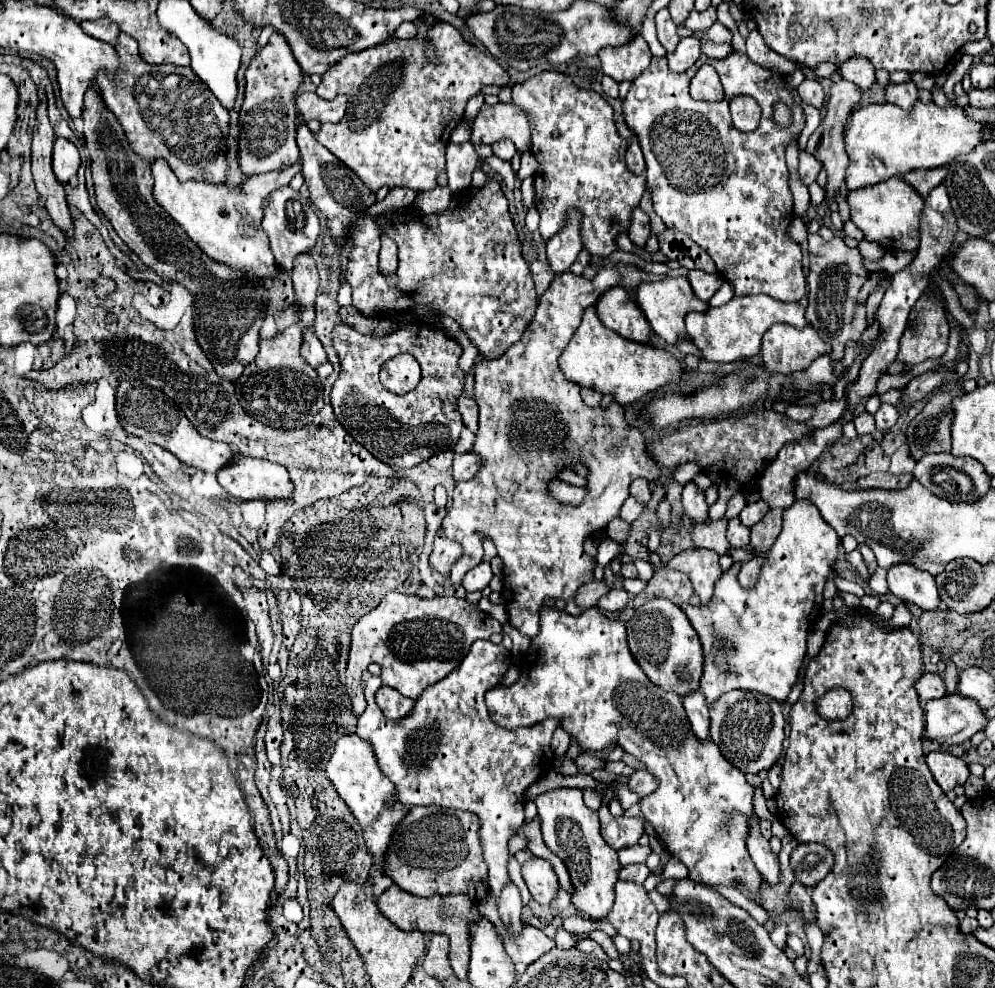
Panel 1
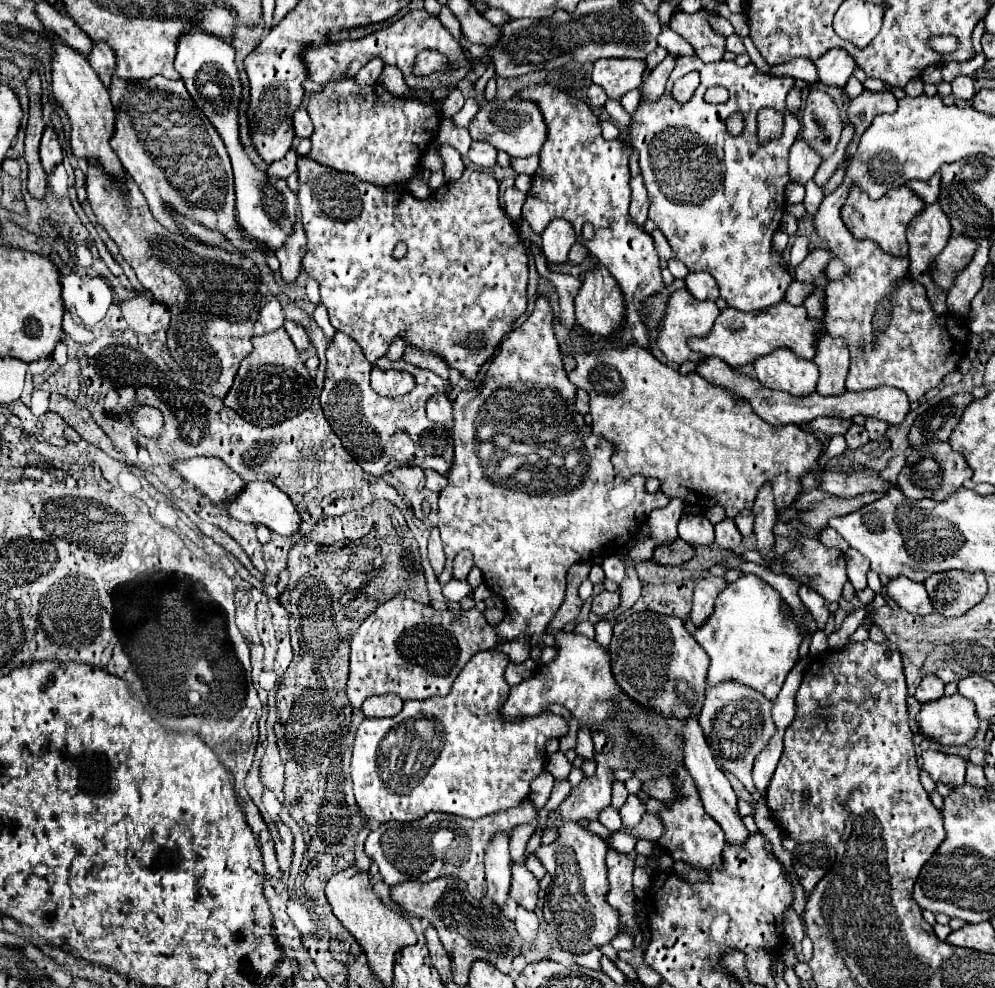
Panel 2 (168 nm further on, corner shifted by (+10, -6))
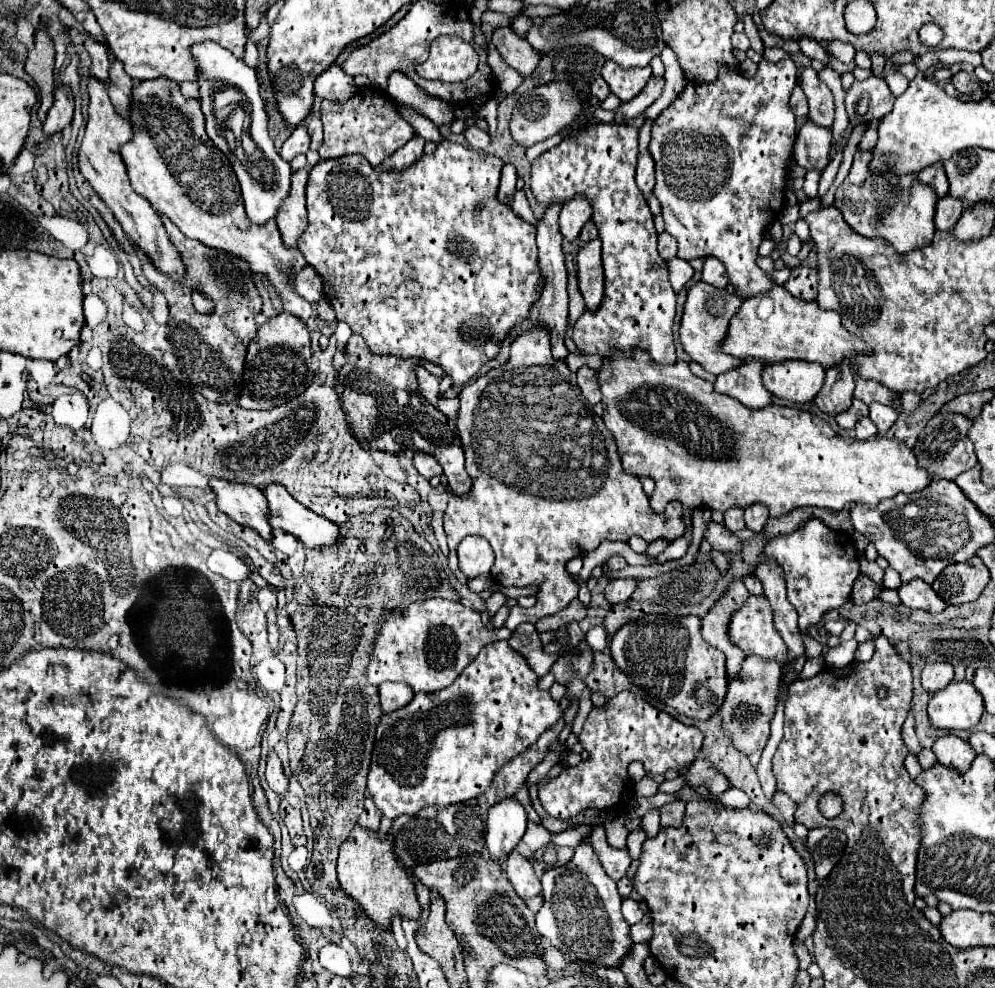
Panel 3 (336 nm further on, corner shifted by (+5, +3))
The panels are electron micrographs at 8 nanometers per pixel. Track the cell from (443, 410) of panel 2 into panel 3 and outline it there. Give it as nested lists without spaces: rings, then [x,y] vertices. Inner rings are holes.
[[[417,365],[417,383],[419,383],[419,391],[421,395],[431,403],[431,405],[437,405],[437,399],[439,399],[439,379],[431,373],[427,373],[423,369],[423,365]]]

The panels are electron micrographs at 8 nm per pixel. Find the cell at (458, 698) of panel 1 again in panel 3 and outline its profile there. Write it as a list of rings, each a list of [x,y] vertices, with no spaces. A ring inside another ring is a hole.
[[[497,641],[485,647],[447,689],[433,695],[417,693],[403,709],[383,715],[377,727],[367,779],[367,789],[377,809],[381,809],[385,817],[395,819],[399,815],[417,815],[417,811],[427,805],[453,805],[481,795],[511,757],[533,745],[539,735],[563,715],[559,703],[553,701],[547,691],[539,691],[537,681],[539,677],[529,667],[527,659],[511,649],[507,641]]]

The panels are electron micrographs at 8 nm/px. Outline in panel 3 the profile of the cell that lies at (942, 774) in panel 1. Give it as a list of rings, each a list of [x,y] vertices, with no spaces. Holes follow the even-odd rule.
[[[945,735],[945,737],[939,737],[933,745],[933,753],[937,755],[937,761],[949,769],[955,769],[959,773],[965,773],[969,771],[973,759],[975,759],[975,751],[973,747],[955,737],[955,735]]]

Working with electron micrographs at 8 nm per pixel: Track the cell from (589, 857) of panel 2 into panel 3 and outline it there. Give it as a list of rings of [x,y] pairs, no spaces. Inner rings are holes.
[[[579,845],[573,859],[553,871],[541,875],[545,903],[537,913],[537,929],[573,963],[591,963],[597,967],[619,969],[625,951],[633,945],[629,923],[621,915],[621,895],[609,875],[605,875],[597,855],[589,845]],[[581,943],[591,945],[591,951],[581,955]]]

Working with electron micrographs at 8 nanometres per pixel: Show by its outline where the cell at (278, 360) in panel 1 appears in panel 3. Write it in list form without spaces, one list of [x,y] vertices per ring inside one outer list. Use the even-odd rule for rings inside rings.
[[[279,313],[257,329],[255,339],[249,343],[247,361],[245,361],[245,385],[239,397],[243,409],[273,409],[289,399],[301,395],[309,381],[313,379],[311,371],[311,337],[309,329],[301,319],[291,313]],[[273,327],[279,327],[277,337],[273,339]]]

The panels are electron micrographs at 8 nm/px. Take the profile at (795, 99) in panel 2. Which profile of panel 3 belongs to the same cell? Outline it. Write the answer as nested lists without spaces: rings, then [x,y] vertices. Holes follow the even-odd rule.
[[[797,85],[791,93],[791,111],[797,115],[797,117],[807,117],[807,99],[801,91],[801,87]]]

